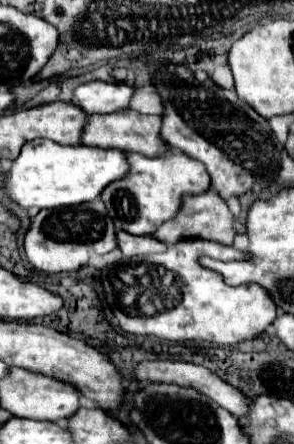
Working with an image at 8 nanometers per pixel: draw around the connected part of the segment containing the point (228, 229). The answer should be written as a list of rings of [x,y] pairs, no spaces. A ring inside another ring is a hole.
[[[209,189],[201,195],[185,197],[183,199],[183,209],[171,221],[165,221],[153,235],[159,241],[165,241],[167,245],[175,245],[181,239],[197,239],[197,237],[207,239],[207,241],[215,241],[215,243],[233,245],[237,229],[233,225],[233,213],[229,211],[225,199],[221,199],[213,189]]]

